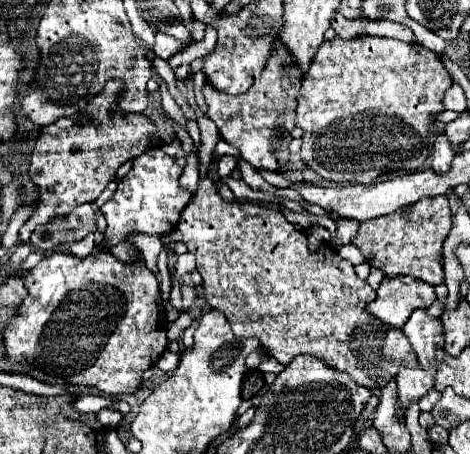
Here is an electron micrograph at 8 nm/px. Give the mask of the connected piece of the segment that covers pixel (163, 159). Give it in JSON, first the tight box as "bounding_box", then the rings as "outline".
{"bounding_box":[102,149,192,245],"outline":[[[148,149],[146,153],[136,157],[132,163],[132,169],[118,183],[114,197],[102,209],[108,221],[104,241],[108,245],[126,241],[126,235],[132,231],[158,235],[158,237],[172,233],[174,225],[178,225],[180,213],[192,199],[192,193],[180,185],[178,181],[180,175],[182,175],[182,167],[178,167],[176,161],[160,149]]]}

